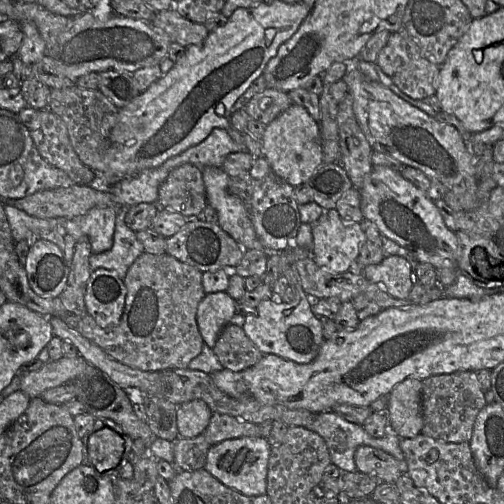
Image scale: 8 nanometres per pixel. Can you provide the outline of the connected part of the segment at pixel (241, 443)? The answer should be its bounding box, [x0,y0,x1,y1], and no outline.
[204,437,271,496]

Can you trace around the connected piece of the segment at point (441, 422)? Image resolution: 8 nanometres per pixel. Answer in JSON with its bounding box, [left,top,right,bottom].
[421,371,488,443]

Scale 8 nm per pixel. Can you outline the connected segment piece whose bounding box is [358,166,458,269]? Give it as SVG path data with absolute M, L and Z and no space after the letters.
M375 166L358 190L363 221L374 224L381 234L407 249L419 262L429 263L435 269L457 267L455 232L445 225L433 201L399 172Z

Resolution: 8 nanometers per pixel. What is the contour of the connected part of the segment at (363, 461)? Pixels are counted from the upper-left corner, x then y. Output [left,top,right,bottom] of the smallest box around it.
[354,447,404,484]

